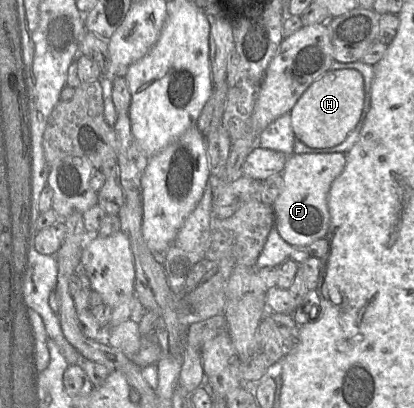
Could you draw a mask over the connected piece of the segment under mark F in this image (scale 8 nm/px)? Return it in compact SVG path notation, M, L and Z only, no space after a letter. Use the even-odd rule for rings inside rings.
M342 152L303 153L288 156L282 171L283 189L272 205L274 227L291 246L309 246L326 238L329 230L329 192L347 163Z

